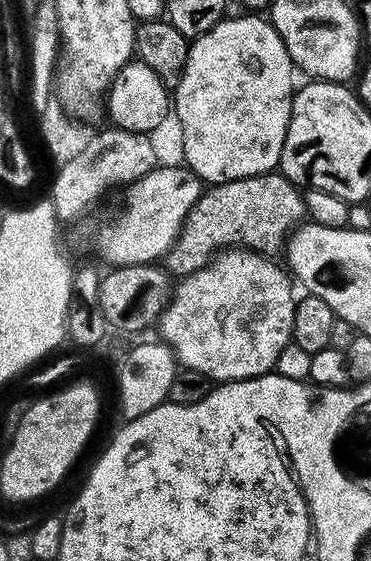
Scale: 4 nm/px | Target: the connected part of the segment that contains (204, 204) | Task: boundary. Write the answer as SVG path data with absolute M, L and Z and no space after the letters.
M281 172L211 184L199 195L177 239L164 256L164 268L171 278L181 279L204 267L215 253L231 247L274 255L286 245L287 238L303 224L306 216L306 202L299 186Z

